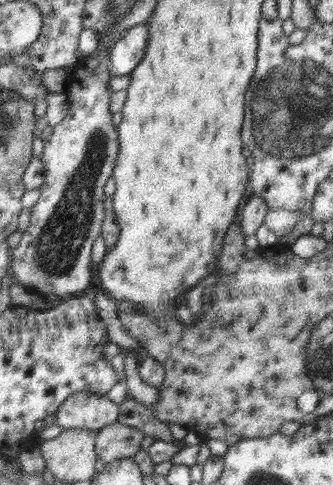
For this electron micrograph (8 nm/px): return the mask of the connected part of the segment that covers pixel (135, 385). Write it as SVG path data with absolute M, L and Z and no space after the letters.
M127 350L127 355L124 359L126 387L128 388L129 396L131 396L135 402L139 402L139 404L149 406L149 408L153 409L153 406L155 406L157 400L159 400L159 392L161 392L161 389L159 389L159 385L151 386L141 380L137 362L137 357L140 356L141 354L131 354L130 350Z

